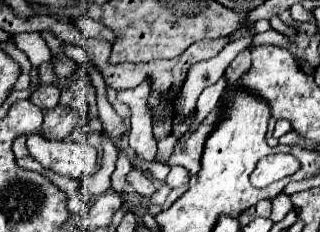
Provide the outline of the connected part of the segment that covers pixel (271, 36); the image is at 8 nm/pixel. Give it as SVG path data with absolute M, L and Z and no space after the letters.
M268 30L264 34L256 34L253 36L252 46L261 44L276 44L276 46L286 46L286 38L274 30Z

